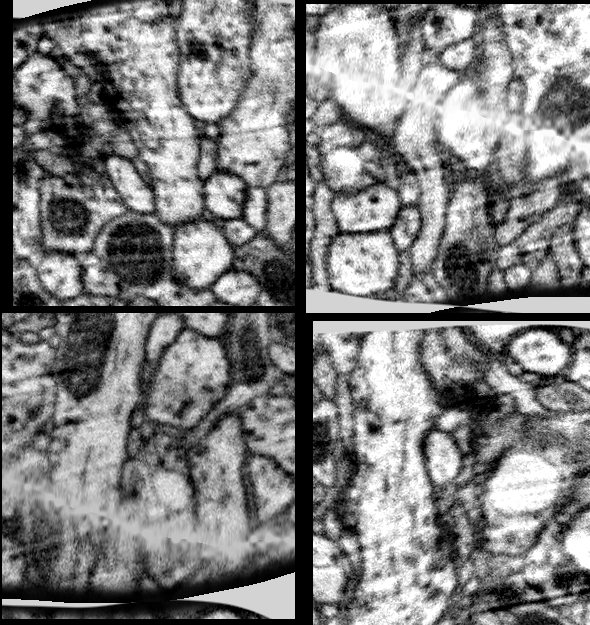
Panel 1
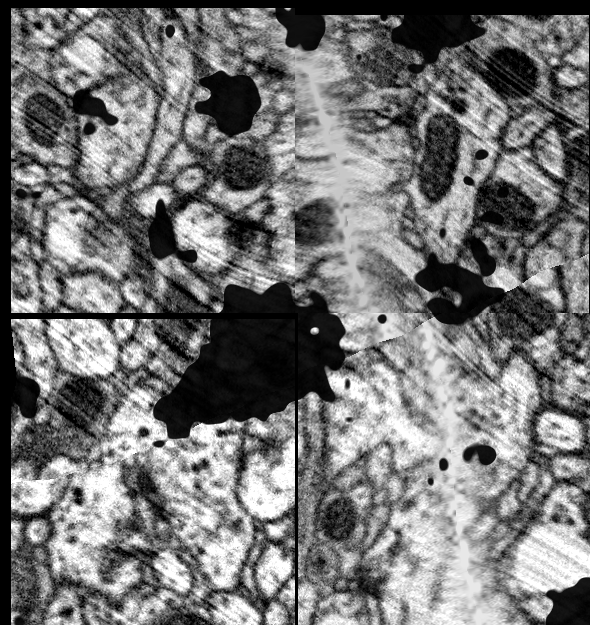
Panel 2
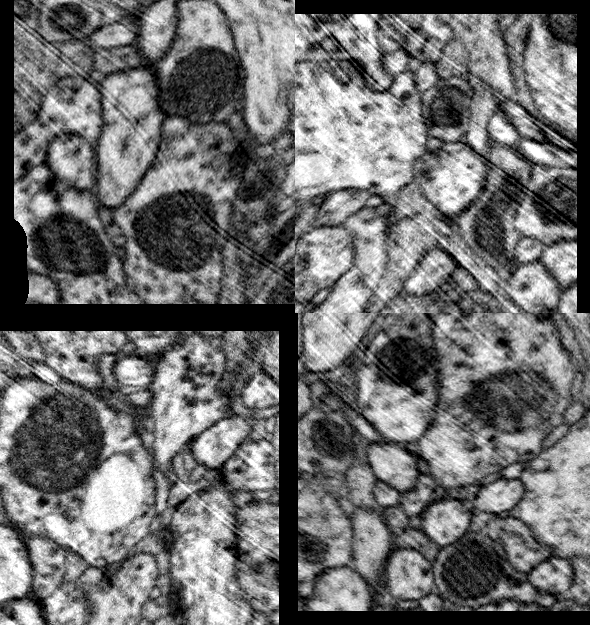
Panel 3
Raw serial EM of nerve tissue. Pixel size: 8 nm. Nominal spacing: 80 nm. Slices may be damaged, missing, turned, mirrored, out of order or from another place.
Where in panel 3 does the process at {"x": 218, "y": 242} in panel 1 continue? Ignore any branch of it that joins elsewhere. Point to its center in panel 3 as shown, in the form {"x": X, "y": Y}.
{"x": 448, "y": 519}

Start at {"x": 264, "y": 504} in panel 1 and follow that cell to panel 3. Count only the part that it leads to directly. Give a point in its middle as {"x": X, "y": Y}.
{"x": 66, "y": 157}

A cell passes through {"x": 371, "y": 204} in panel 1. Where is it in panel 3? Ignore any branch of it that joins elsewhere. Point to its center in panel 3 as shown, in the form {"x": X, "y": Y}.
{"x": 570, "y": 260}

